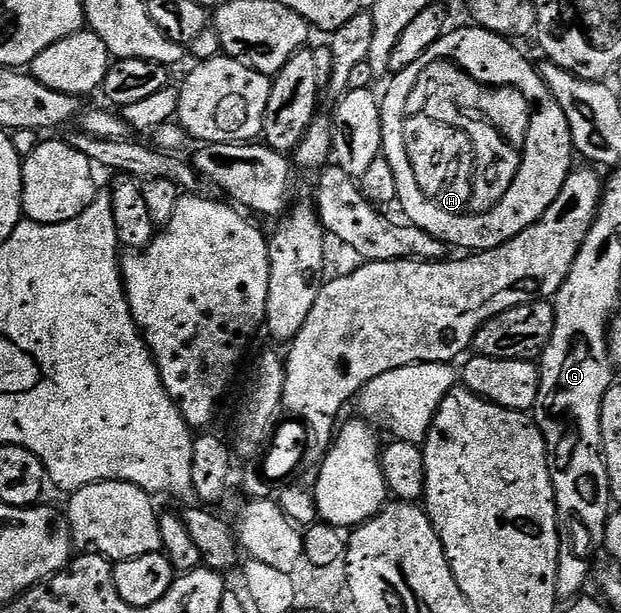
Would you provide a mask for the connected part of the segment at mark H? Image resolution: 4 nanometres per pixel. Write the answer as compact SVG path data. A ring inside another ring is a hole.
M468 26L469 28L457 28L446 31L444 36L438 38L435 46L419 58L419 62L411 62L407 70L396 73L388 81L389 89L381 101L381 125L383 126L383 138L381 150L383 160L389 163L389 172L393 175L393 184L397 187L397 200L405 211L404 219L417 228L427 230L435 238L444 240L446 245L461 250L484 250L486 248L498 248L505 244L515 234L527 230L536 220L545 213L547 206L555 202L559 190L563 190L563 182L575 164L575 153L571 142L571 130L567 126L567 118L563 110L559 110L559 102L550 94L549 87L541 80L541 73L536 67L525 61L525 56L516 48L512 39L500 36L494 32L488 32L486 28Z

